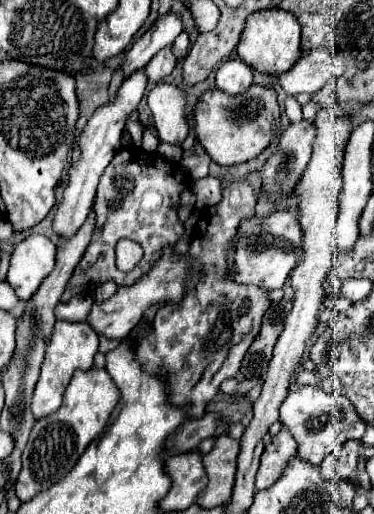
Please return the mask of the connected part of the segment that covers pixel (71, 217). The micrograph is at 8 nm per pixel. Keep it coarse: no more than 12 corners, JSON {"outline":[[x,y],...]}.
{"outline":[[129,74],[85,124],[53,222],[71,236],[87,218],[99,176],[147,88]]}

